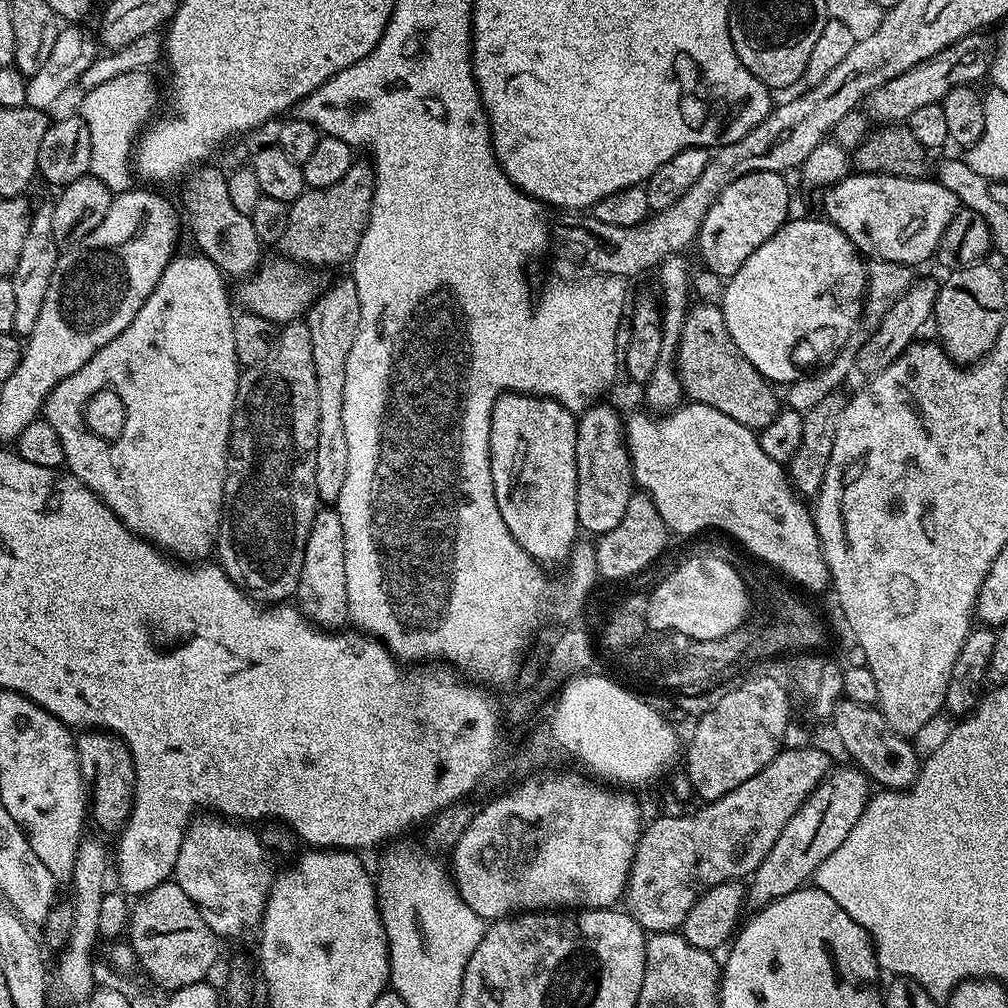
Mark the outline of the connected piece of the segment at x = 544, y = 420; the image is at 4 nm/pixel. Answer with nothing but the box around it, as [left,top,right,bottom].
[490,392,578,566]

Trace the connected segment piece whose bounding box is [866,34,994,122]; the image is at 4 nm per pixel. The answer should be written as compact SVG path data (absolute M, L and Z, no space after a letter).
M984 34L964 36L938 54L918 62L918 66L910 66L906 74L898 74L898 78L890 78L878 90L874 90L866 101L867 115L876 122L907 122L910 114L922 106L930 106L943 101L952 88L963 88L975 85L989 75L994 55L993 41L988 41Z

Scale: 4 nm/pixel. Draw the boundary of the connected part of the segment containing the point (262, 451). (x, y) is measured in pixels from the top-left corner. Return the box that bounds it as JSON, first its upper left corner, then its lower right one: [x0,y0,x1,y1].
[214,322,322,606]

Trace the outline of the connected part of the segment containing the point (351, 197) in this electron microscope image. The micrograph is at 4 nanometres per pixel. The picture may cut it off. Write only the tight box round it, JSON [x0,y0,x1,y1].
[282,159,376,270]

